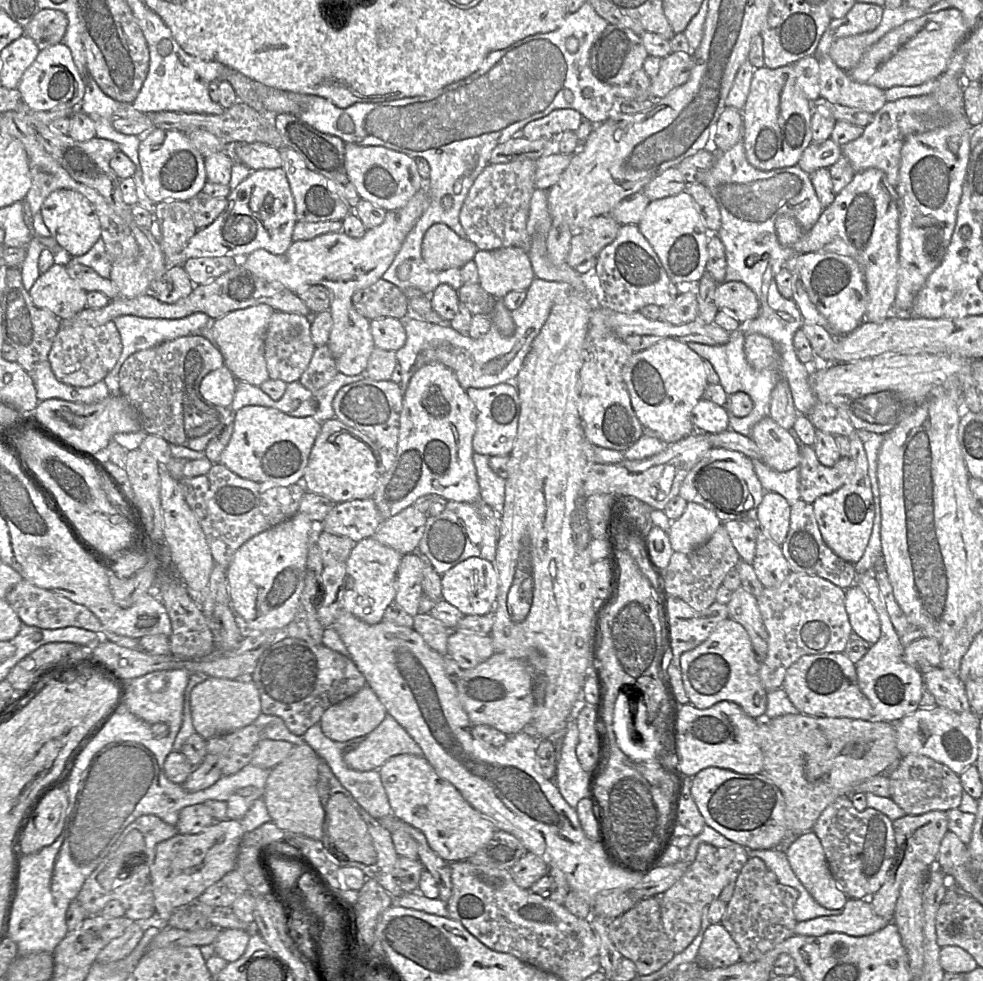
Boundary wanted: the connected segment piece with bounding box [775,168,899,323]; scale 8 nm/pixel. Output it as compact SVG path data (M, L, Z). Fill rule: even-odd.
M870 168L855 173L852 181L823 209L809 231L804 232L789 215L776 219L775 230L779 243L798 254L827 252L823 250L824 246L835 239L842 240L848 248L847 256L859 264L864 274L867 288L865 321L880 323L891 315L898 285L899 205L896 189L889 184L884 172Z

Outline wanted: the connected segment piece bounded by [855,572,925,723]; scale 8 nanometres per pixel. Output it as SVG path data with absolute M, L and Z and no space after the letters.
M868 572L857 575L855 583L857 583L868 596L879 616L881 625L881 635L879 640L872 644L866 654L855 663L858 686L870 701L873 709L873 718L875 720L895 723L902 717L913 713L919 708L922 693L925 689L923 674L918 667L909 664L904 659L904 646L900 642L899 635L892 625L891 618L888 614L885 602L873 573Z

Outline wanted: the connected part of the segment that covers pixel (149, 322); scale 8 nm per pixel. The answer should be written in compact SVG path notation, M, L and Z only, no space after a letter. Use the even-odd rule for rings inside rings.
M196 312L184 318L178 319L164 319L164 318L141 318L133 315L122 315L112 320L120 334L122 341L121 355L113 367L113 369L103 379L109 394L112 396L121 395L119 387L119 372L124 361L133 353L152 348L167 340L188 336L188 335L201 335L207 338L209 341L215 344L215 340L212 333L212 321L207 314L202 312Z

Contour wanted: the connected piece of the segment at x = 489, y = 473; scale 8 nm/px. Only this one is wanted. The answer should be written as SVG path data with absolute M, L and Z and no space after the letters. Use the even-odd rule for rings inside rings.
M474 452L472 458L482 500L498 515L502 515L505 502L505 479L499 477L489 467L490 457Z

